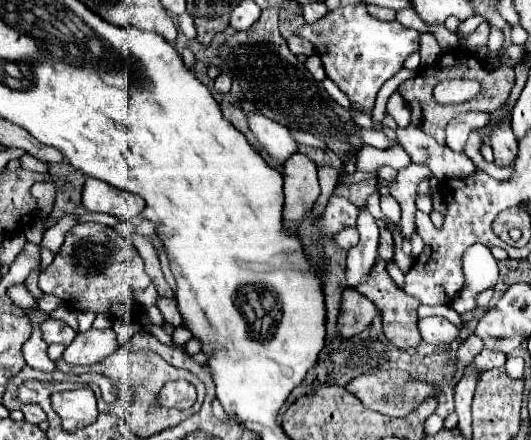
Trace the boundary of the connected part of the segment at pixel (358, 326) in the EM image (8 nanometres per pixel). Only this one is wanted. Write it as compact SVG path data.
M345 289L343 301L341 301L341 313L337 319L339 323L337 331L341 337L357 335L365 327L369 327L375 315L379 315L379 309L373 301L365 299L365 295L357 293L355 289Z

